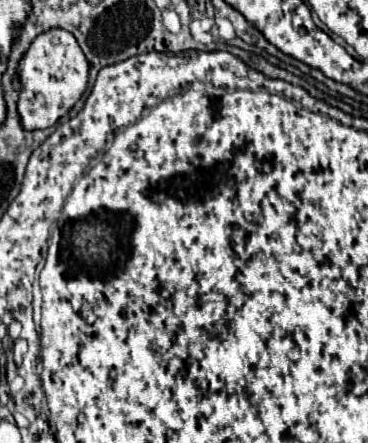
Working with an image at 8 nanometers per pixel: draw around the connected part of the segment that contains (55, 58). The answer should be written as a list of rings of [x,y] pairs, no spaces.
[[[49,29],[37,35],[17,65],[17,77],[21,83],[17,113],[25,131],[37,131],[53,127],[73,105],[81,99],[87,87],[89,63],[77,43],[77,39],[65,29]]]

